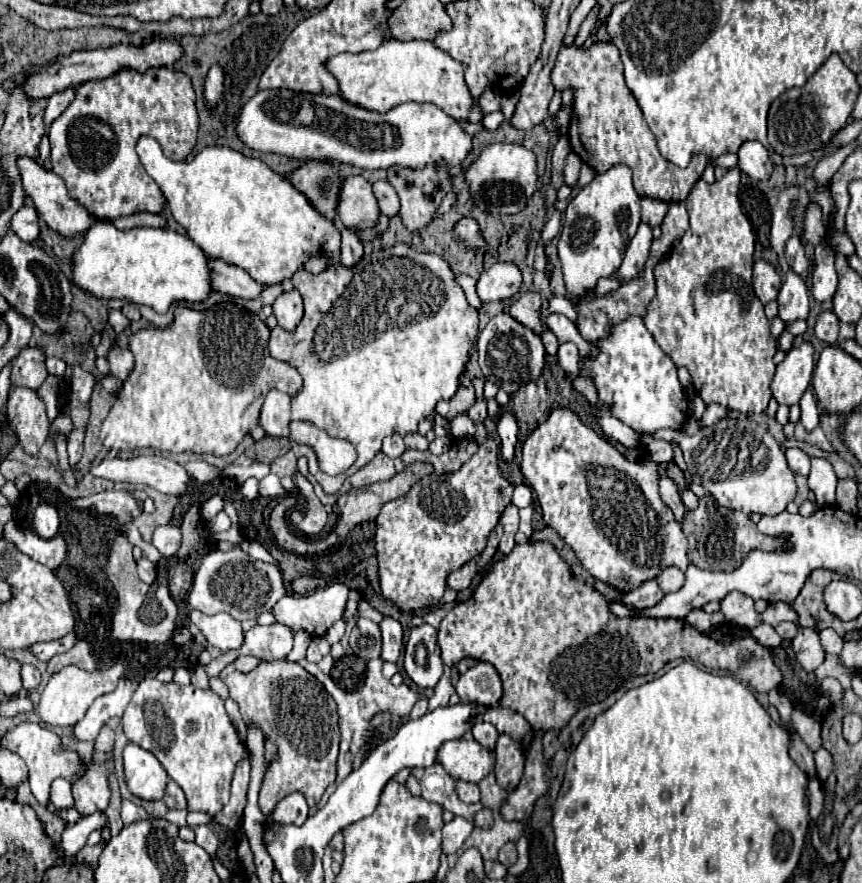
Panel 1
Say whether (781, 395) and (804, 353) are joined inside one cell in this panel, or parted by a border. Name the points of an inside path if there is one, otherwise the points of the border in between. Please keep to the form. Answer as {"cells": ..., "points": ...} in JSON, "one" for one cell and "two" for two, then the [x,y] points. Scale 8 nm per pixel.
{"cells":"one","points":[[789,371]]}

